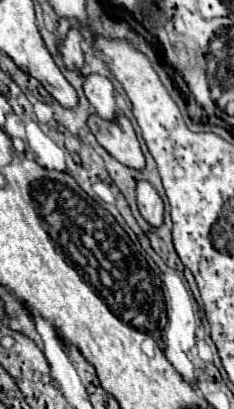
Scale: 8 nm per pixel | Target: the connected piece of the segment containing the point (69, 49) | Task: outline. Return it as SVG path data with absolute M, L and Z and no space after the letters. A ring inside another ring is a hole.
M71 29L67 33L67 37L61 41L61 55L63 55L63 61L67 65L67 69L79 69L83 65L83 37L77 29Z

